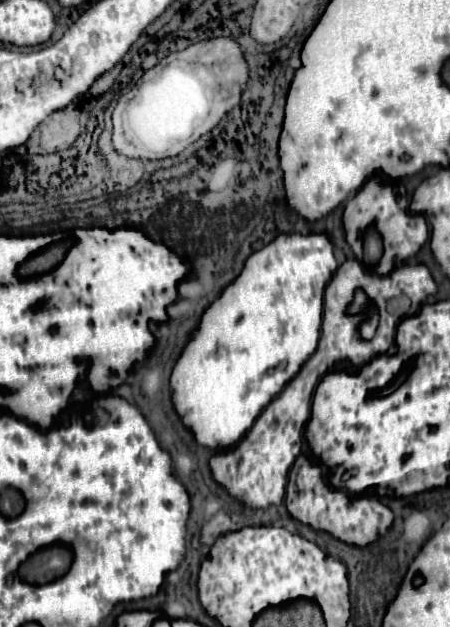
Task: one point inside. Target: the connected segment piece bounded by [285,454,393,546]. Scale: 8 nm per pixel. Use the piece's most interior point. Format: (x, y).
(357, 520)

